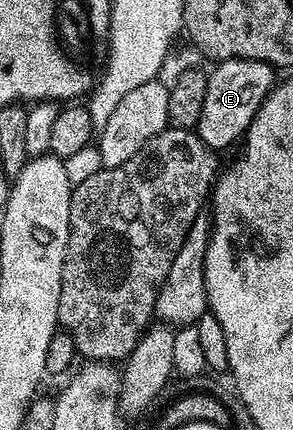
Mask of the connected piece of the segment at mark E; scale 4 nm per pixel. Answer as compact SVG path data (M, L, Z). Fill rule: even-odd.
M221 60L212 68L215 69L210 69L207 78L201 118L194 131L199 133L205 146L220 150L246 137L247 127L277 83L277 72L271 65L256 60Z

